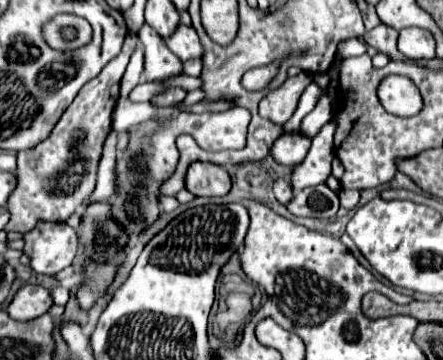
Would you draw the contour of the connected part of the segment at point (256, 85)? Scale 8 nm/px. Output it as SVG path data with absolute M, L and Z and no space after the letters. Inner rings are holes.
M274 61L265 67L257 67L257 69L251 69L243 75L243 87L245 89L251 89L251 91L259 91L263 89L267 83L270 83L277 74L279 68L279 61Z

